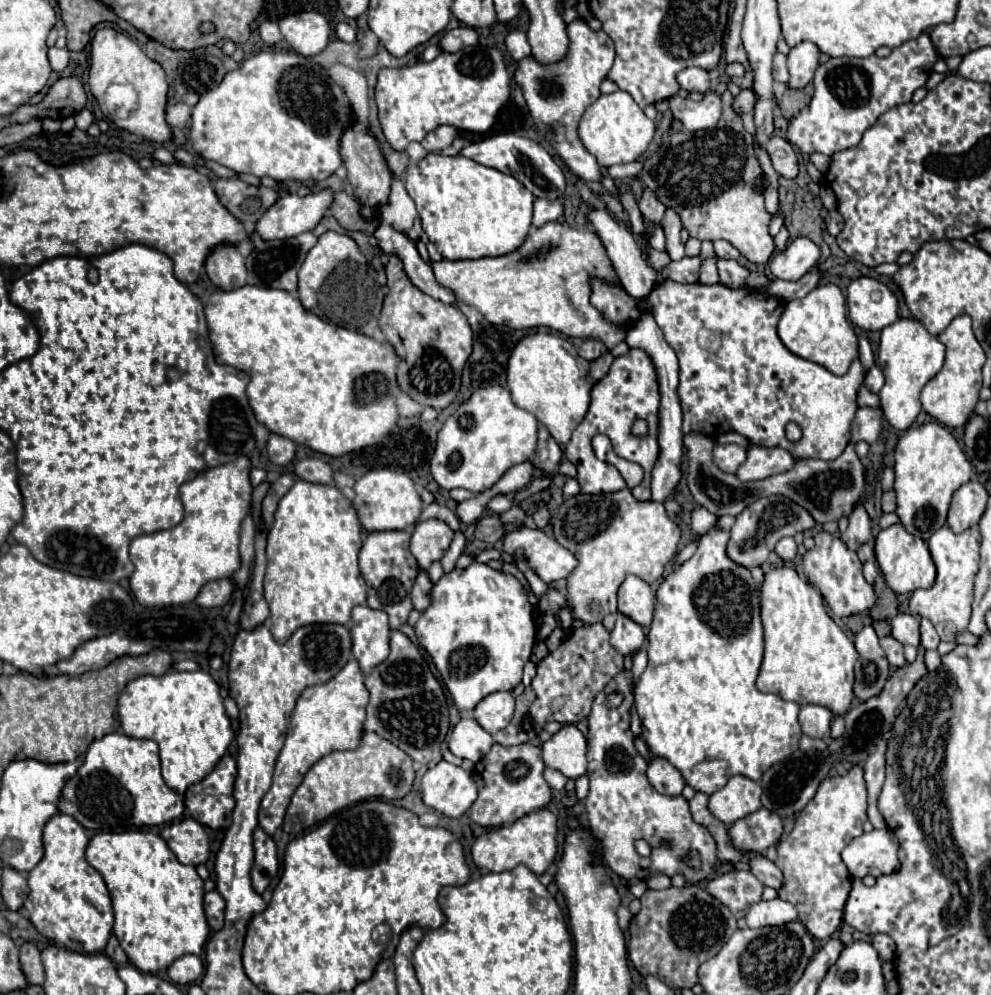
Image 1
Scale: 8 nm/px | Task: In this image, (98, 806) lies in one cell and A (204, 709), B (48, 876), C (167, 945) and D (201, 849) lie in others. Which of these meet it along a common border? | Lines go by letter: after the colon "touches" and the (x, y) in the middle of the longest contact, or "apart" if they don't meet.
A: touches (159, 759)
B: touches (76, 821)
C: touches (116, 832)
D: touches (174, 820)

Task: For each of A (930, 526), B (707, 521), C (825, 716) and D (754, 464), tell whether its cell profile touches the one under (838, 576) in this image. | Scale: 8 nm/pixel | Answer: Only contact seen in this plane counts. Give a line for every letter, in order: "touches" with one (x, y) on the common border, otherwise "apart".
A: apart
B: apart
C: apart
D: apart

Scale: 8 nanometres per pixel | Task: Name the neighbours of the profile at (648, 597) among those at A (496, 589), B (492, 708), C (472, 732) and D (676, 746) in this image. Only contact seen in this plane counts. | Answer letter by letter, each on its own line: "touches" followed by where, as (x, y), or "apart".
A: apart
B: apart
C: apart
D: touches (653, 608)

